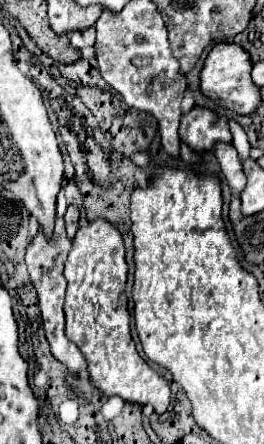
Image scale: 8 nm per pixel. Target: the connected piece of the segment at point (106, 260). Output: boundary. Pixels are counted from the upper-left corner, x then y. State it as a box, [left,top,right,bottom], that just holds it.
[66,219,170,415]

